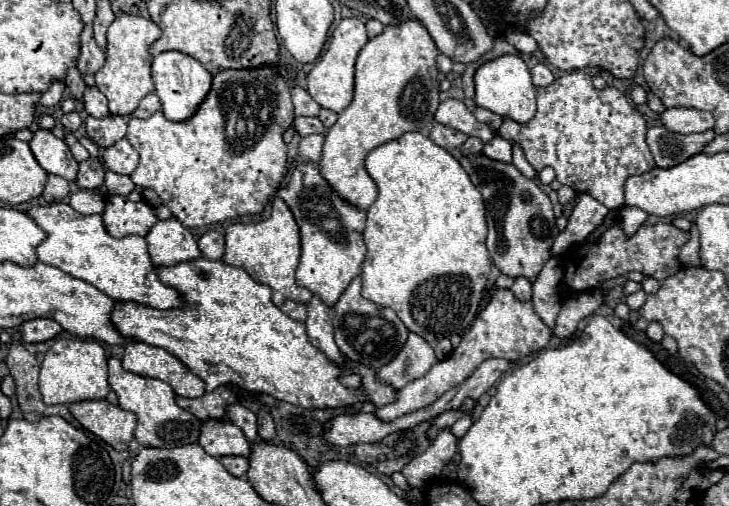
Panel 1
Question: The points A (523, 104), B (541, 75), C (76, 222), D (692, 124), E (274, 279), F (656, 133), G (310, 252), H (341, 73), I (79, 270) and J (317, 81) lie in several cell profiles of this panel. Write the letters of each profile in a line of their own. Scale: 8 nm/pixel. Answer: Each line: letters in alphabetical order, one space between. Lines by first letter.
A
B
C I
D
E
F
G
H J

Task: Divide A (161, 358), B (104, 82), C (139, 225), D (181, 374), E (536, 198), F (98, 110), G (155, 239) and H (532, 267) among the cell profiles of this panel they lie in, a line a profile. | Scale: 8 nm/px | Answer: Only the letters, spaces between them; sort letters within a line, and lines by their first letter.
A D
B
C
E H
F
G

